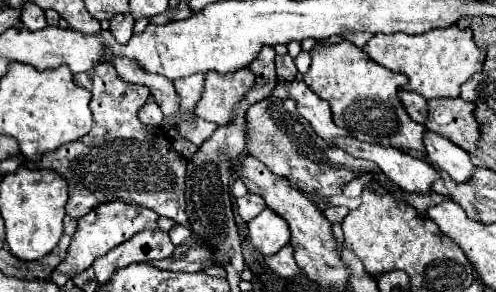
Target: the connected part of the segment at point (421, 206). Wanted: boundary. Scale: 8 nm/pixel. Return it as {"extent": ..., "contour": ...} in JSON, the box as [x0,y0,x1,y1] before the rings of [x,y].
{"extent":[404,192,450,216],"contour":[[[404,192],[404,196],[406,196],[404,200],[420,212],[420,216],[424,216],[424,214],[426,214],[426,210],[428,210],[430,206],[440,204],[440,202],[444,202],[444,200],[450,200],[450,198],[440,196],[440,194],[436,194],[436,192],[432,192],[432,196],[408,196],[408,194]]]}

